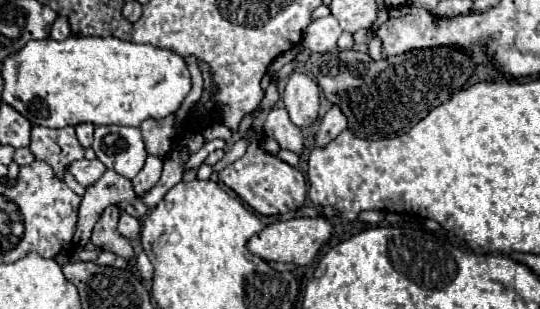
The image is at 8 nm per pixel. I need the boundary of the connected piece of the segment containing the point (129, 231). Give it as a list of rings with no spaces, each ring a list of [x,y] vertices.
[[[121,214],[121,220],[119,220],[119,232],[127,238],[127,240],[133,240],[133,238],[139,238],[139,232],[141,232],[141,222],[129,214]]]

